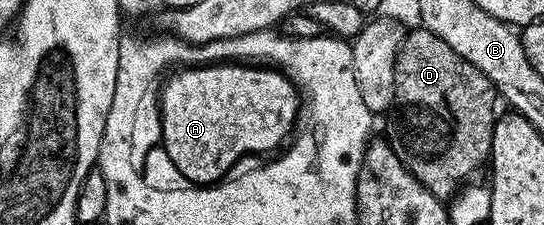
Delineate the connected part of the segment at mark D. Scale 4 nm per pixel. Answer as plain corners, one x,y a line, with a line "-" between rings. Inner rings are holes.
410,29
405,42
397,53
395,64
395,115
397,127
391,137
391,153
399,156
402,164
409,169
411,176
427,188
436,198
449,200
470,181
469,178
481,165
488,163
493,148
493,123
497,121
498,111
493,111
499,103
499,95
493,81
475,64
463,60
451,44
439,40
430,30

